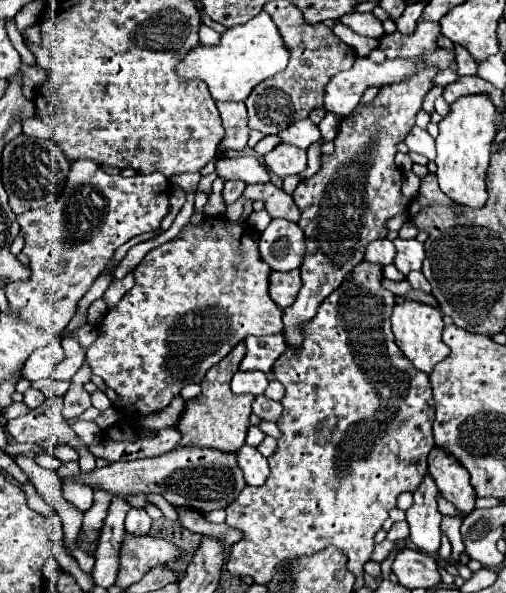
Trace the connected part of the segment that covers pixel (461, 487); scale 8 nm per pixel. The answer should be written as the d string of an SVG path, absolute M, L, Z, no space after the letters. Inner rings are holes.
M434 448L428 458L428 470L436 480L440 494L448 502L452 502L456 508L464 510L466 514L474 510L476 492L468 480L468 472L464 472L460 462L456 462L440 448Z

